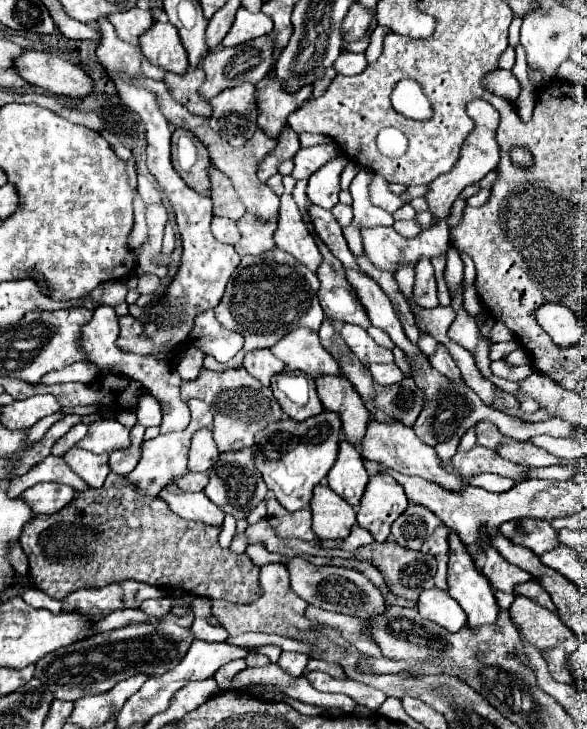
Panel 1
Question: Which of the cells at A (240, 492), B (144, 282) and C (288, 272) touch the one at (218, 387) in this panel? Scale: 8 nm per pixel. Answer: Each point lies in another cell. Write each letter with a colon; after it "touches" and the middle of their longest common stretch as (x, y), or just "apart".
A: touches (234, 450)
B: apart
C: touches (223, 370)

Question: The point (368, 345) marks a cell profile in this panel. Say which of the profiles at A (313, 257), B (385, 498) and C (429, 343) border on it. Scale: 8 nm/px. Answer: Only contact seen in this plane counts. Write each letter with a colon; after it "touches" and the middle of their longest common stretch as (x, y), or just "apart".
A: apart
B: apart
C: apart

